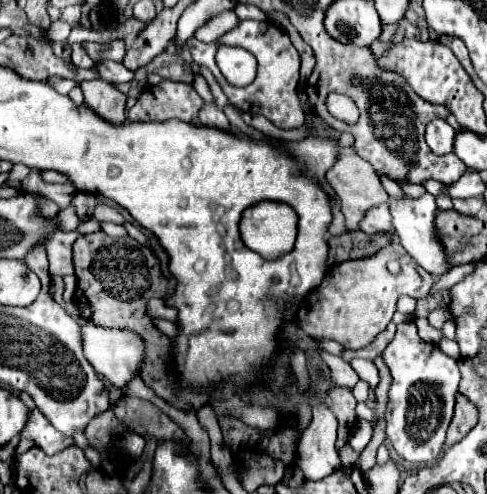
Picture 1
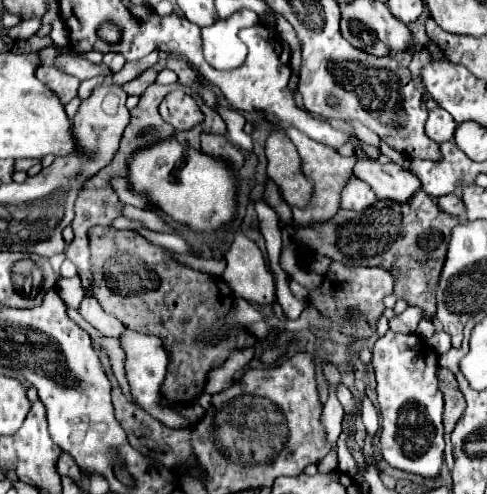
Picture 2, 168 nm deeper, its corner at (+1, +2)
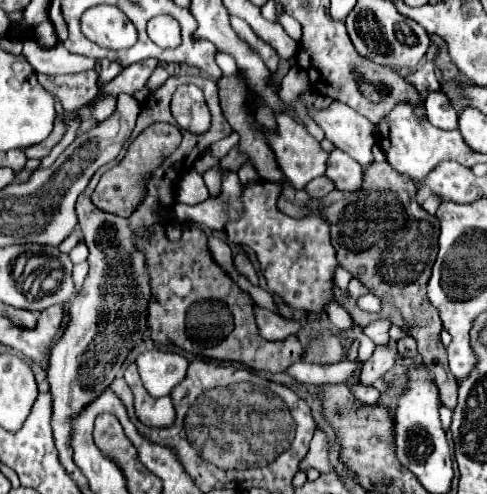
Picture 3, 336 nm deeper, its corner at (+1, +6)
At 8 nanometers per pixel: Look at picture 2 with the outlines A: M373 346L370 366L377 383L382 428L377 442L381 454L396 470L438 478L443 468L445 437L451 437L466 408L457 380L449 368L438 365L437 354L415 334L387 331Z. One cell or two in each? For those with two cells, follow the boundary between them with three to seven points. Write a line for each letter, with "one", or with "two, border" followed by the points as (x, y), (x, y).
A: two, border (438, 365), (436, 367), (436, 378), (443, 400), (442, 429), (445, 436)

